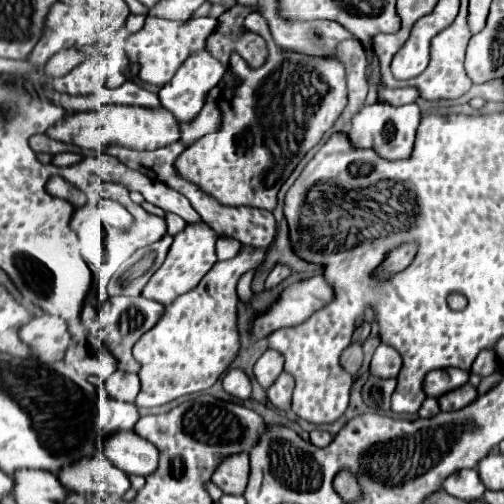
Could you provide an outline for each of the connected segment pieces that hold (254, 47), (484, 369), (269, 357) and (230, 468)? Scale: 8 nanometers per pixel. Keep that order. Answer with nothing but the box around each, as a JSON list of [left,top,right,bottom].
[[208,6,268,68],[472,348,498,376],[254,350,284,390],[212,454,248,494]]

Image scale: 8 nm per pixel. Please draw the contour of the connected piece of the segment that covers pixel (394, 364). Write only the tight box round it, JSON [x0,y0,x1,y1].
[370,344,402,378]

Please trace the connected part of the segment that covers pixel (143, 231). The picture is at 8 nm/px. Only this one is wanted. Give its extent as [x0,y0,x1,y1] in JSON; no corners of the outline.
[100,184,166,282]

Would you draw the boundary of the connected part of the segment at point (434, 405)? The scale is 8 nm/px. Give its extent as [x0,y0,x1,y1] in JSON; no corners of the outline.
[418,398,440,418]

